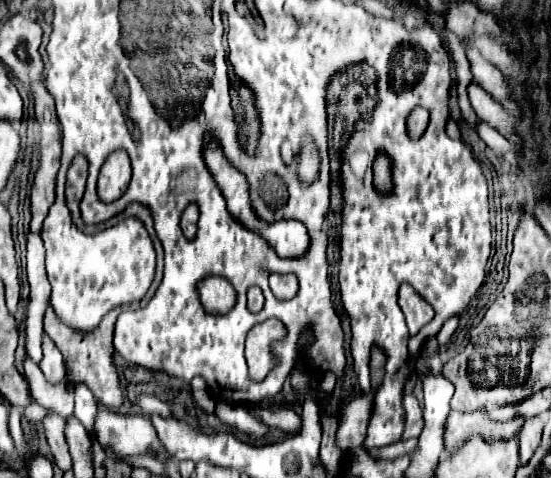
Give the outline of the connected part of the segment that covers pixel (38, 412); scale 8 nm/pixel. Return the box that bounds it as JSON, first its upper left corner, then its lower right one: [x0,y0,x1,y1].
[25,403,53,423]

